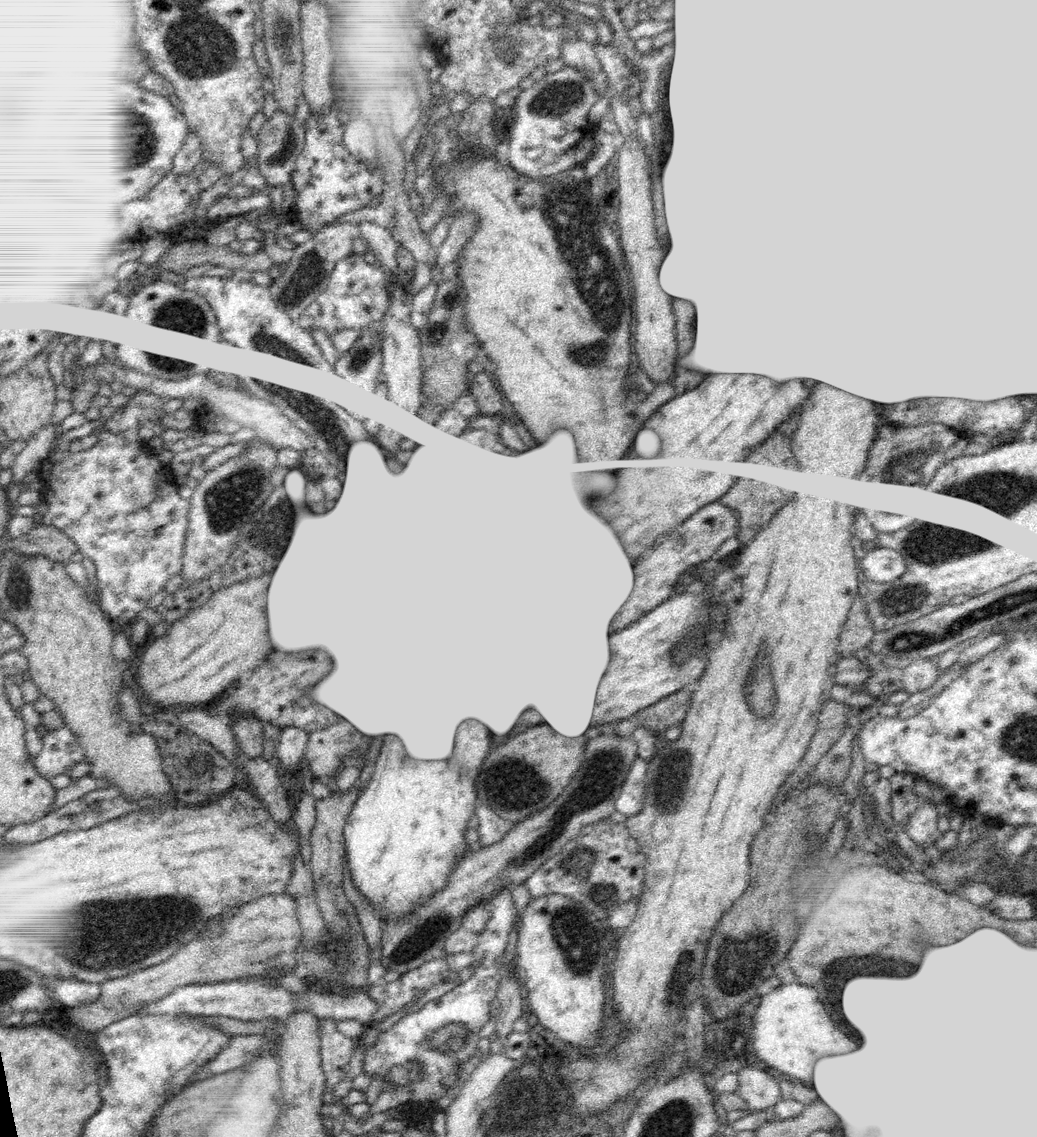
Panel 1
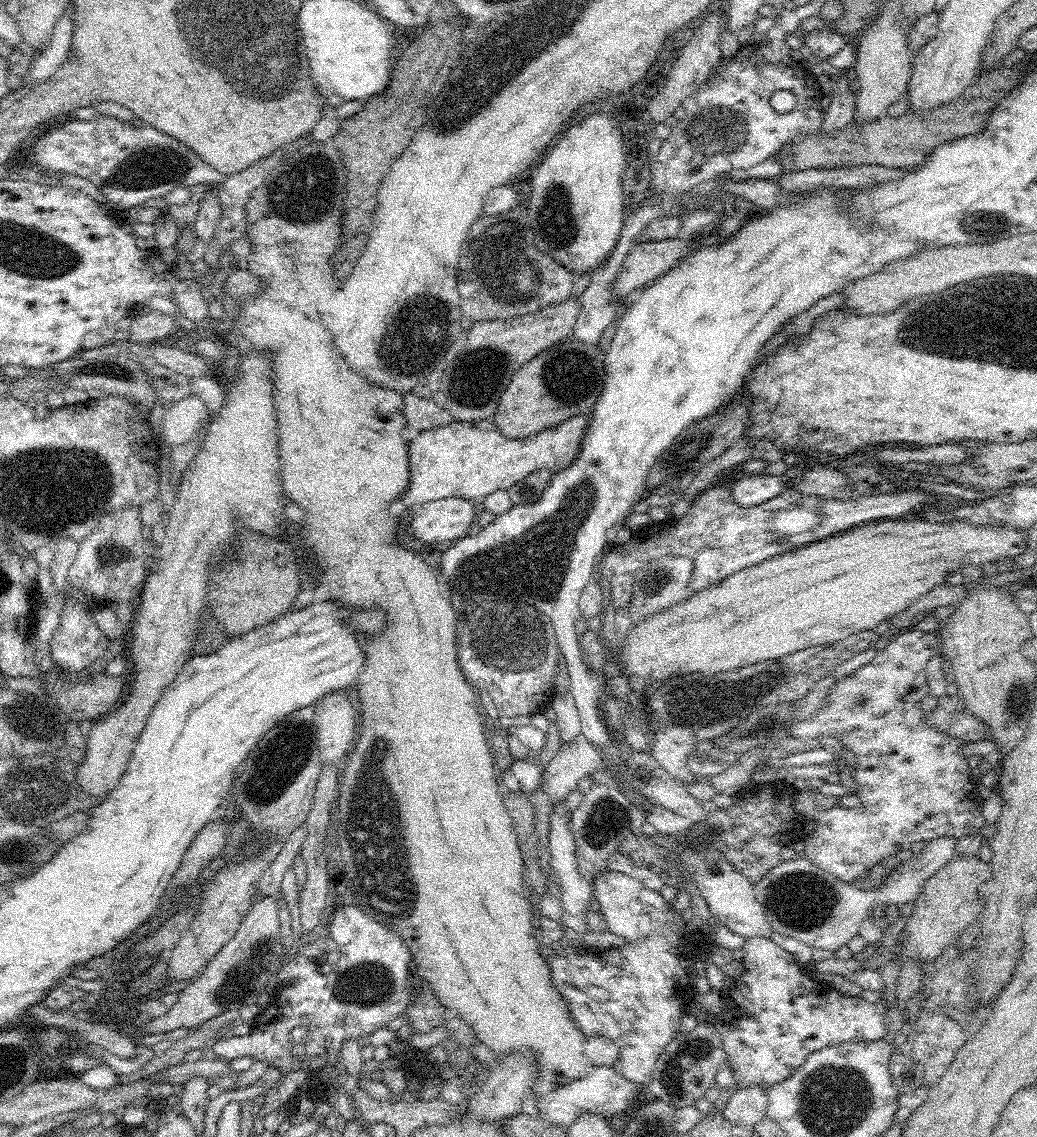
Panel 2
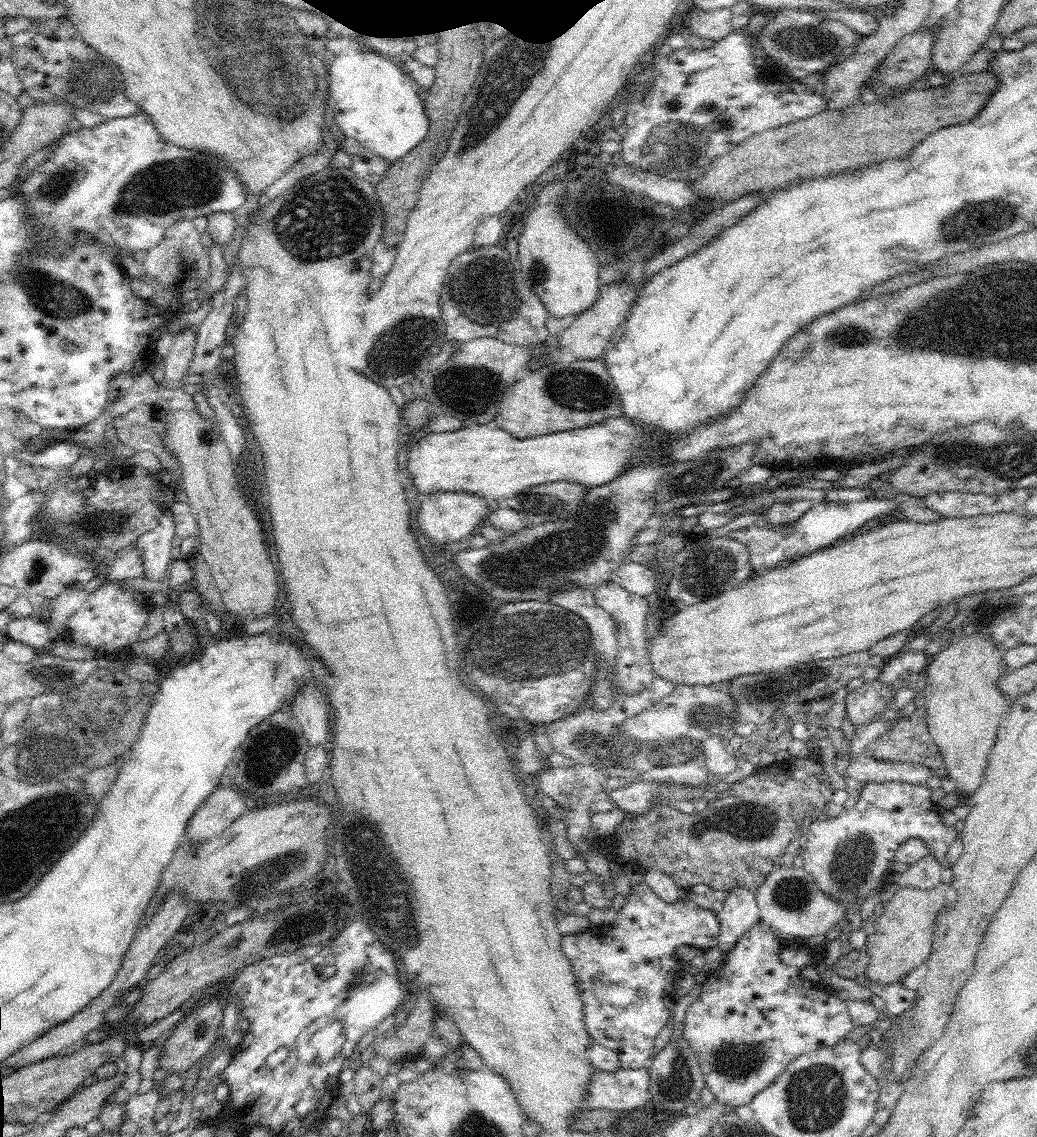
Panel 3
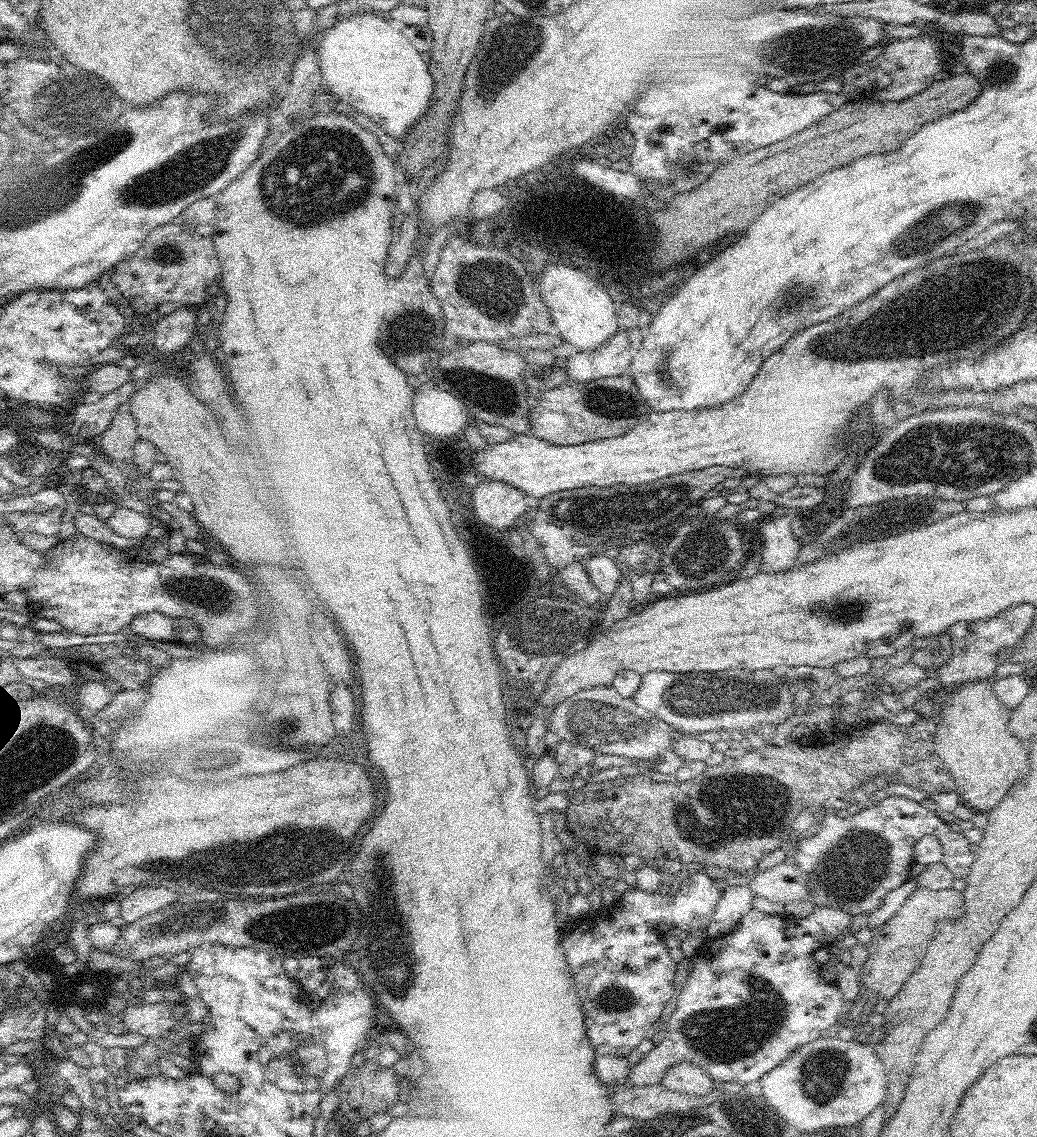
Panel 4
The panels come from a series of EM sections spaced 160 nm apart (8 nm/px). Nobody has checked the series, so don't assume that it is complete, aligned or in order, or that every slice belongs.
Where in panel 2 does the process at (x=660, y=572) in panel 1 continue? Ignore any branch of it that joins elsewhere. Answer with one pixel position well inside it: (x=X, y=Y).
(x=438, y=521)

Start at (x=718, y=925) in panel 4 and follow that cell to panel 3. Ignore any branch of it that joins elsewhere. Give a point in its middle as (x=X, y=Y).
(x=741, y=911)

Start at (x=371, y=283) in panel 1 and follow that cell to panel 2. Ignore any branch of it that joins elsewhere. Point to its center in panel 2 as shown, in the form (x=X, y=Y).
(x=646, y=985)

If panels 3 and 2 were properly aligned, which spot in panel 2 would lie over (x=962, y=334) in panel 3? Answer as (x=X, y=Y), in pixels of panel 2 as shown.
(x=944, y=341)

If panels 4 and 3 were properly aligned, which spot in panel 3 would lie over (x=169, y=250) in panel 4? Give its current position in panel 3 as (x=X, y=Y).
(x=184, y=253)

